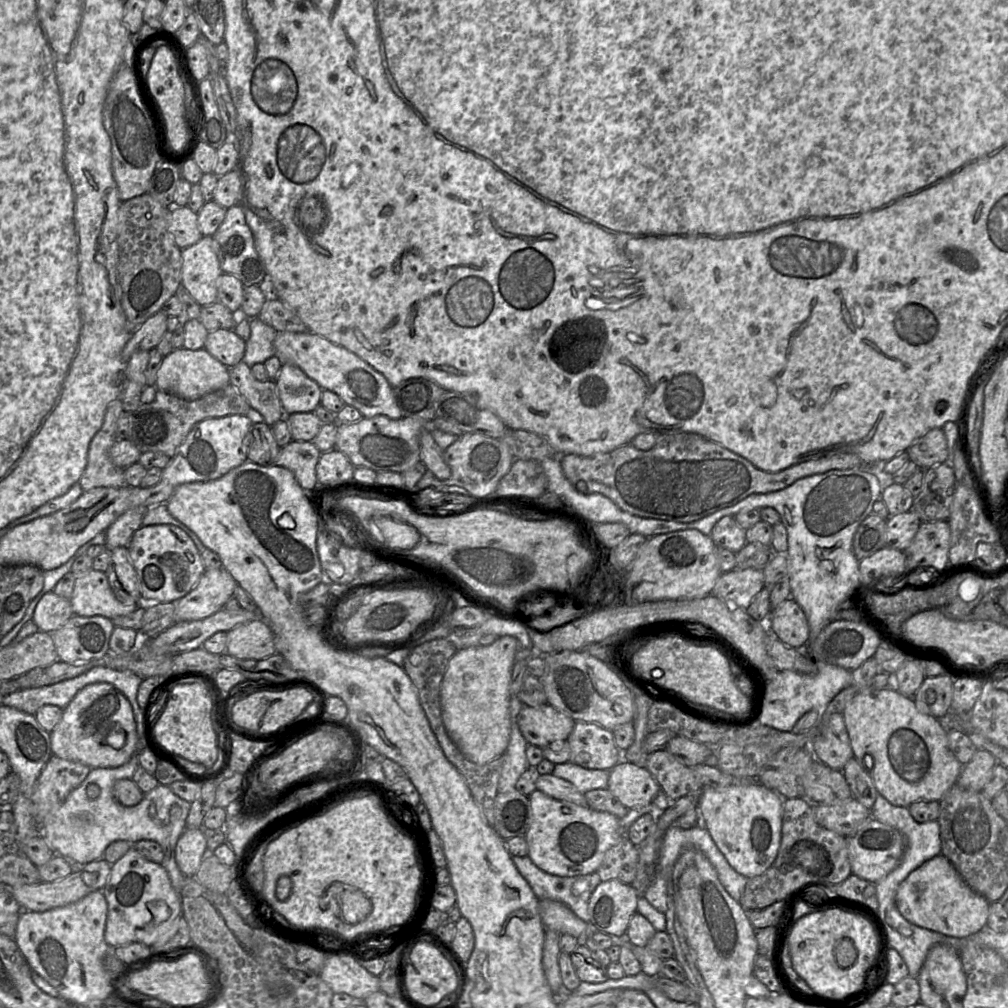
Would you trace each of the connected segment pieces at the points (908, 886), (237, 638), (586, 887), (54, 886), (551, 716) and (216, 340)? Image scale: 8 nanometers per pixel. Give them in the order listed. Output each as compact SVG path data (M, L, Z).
M942 854L924 862L904 879L896 893L896 905L910 923L946 936L966 938L987 927L990 902L975 892Z
M253 619L227 632L226 653L242 660L262 660L276 653L276 637L264 619Z
M512 856L512 860L539 900L550 899L562 902L580 919L590 922L589 899L598 884L602 882L596 872L562 877L542 871L528 856Z
M103 858L88 864L73 864L73 872L63 879L12 887L11 893L23 910L45 912L77 902L94 891L102 890L110 877L111 867L112 865Z
M548 703L536 707L523 706L517 724L528 744L544 748L558 740L567 740L575 720Z
M218 329L208 333L206 351L228 368L243 361L246 342L233 329Z

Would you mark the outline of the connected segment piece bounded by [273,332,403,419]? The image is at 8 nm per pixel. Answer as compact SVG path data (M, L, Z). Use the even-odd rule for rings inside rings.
M278 332L274 340L275 356L282 362L298 366L322 390L336 393L347 405L353 406L363 418L383 415L400 419L403 414L387 379L353 352L336 345L320 335L304 332Z

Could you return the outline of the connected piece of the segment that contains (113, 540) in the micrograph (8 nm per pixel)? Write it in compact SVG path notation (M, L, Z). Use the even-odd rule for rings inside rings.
M136 507L120 515L105 531L105 548L128 547L136 530L142 526L147 507Z

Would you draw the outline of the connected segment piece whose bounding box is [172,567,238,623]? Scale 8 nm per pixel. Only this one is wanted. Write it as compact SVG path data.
M225 568L206 569L188 594L172 602L175 606L174 622L201 620L213 615L223 609L229 598L233 596L237 585L237 582Z

